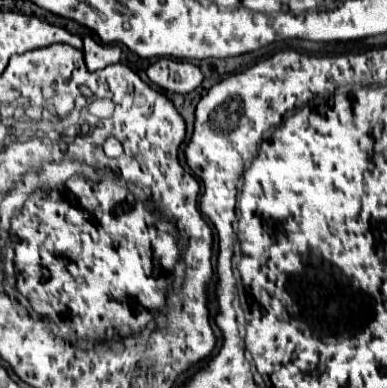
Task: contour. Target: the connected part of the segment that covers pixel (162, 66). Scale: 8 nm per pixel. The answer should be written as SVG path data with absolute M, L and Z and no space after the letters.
M160 58L146 70L146 74L162 90L182 92L182 94L196 90L204 78L198 66L170 58Z

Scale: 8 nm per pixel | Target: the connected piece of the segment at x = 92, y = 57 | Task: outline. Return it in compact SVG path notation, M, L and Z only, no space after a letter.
M84 36L82 42L84 42L84 48L82 48L84 62L90 72L102 70L120 60L120 48L116 44L100 44L90 36Z

